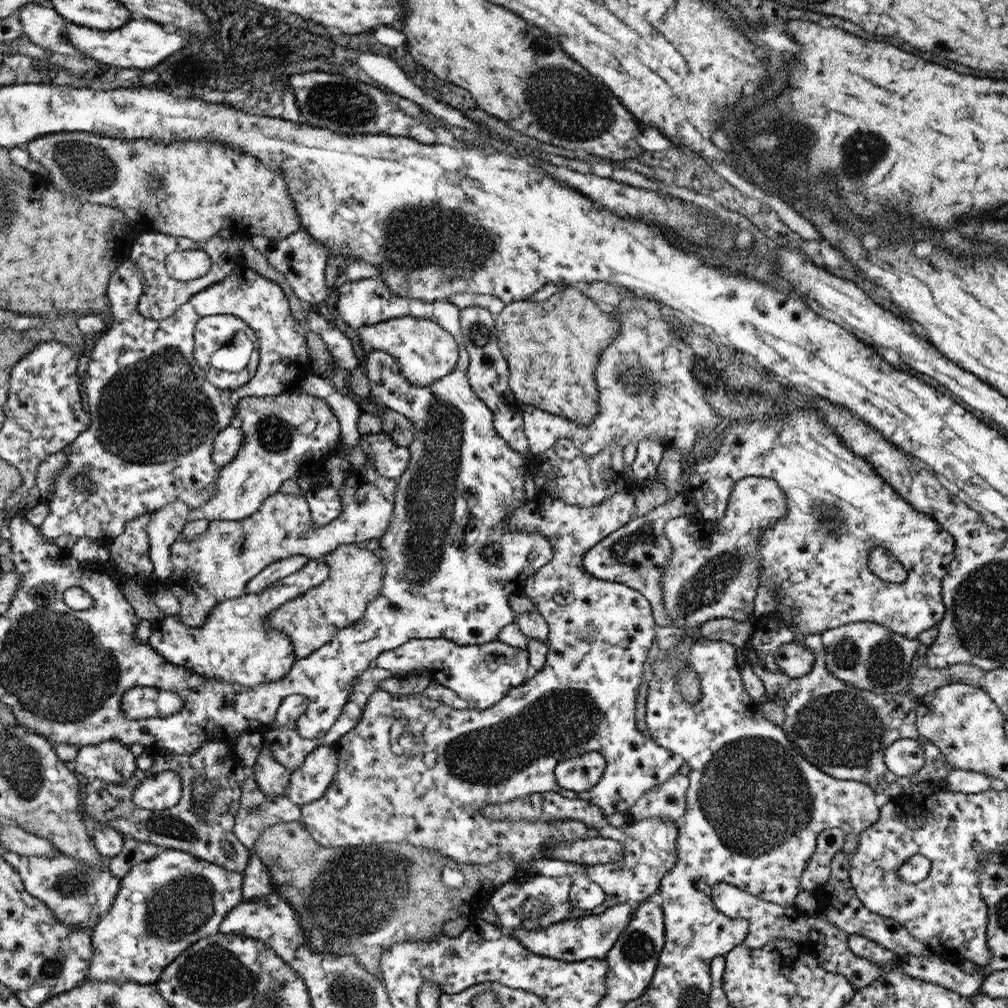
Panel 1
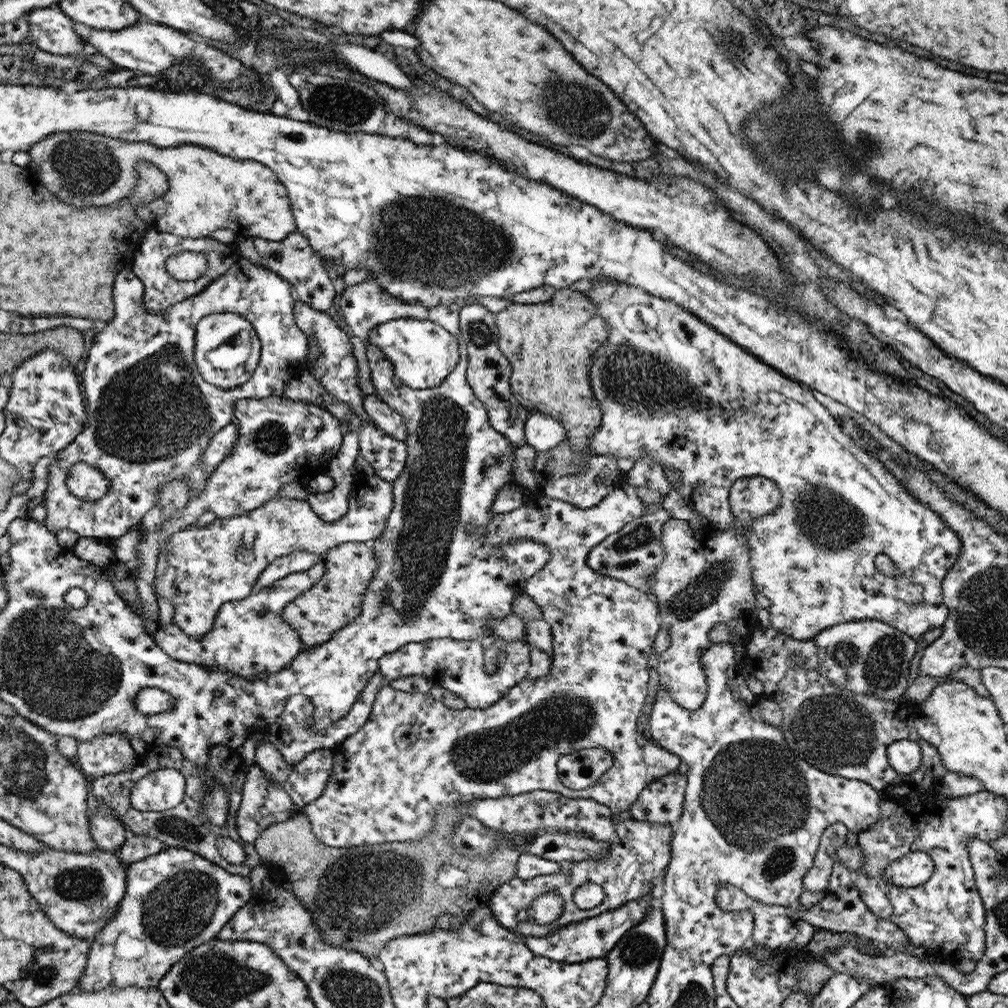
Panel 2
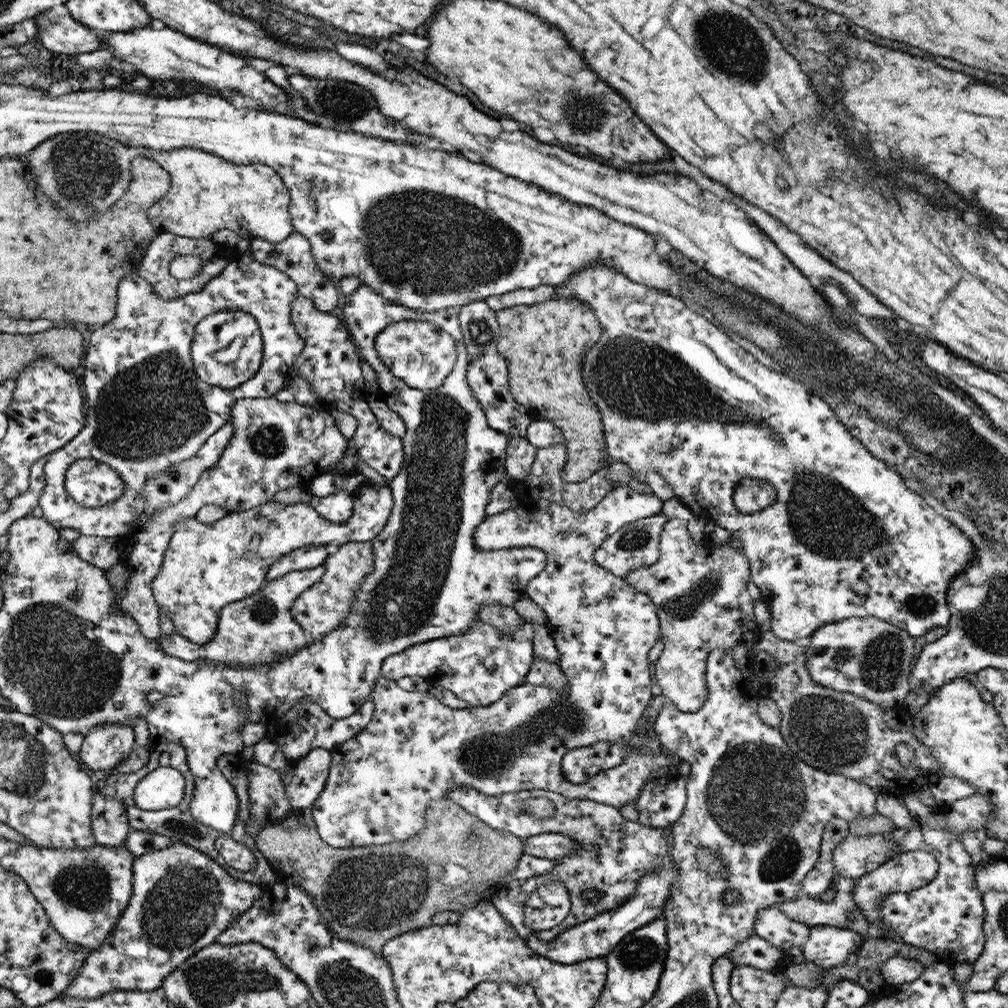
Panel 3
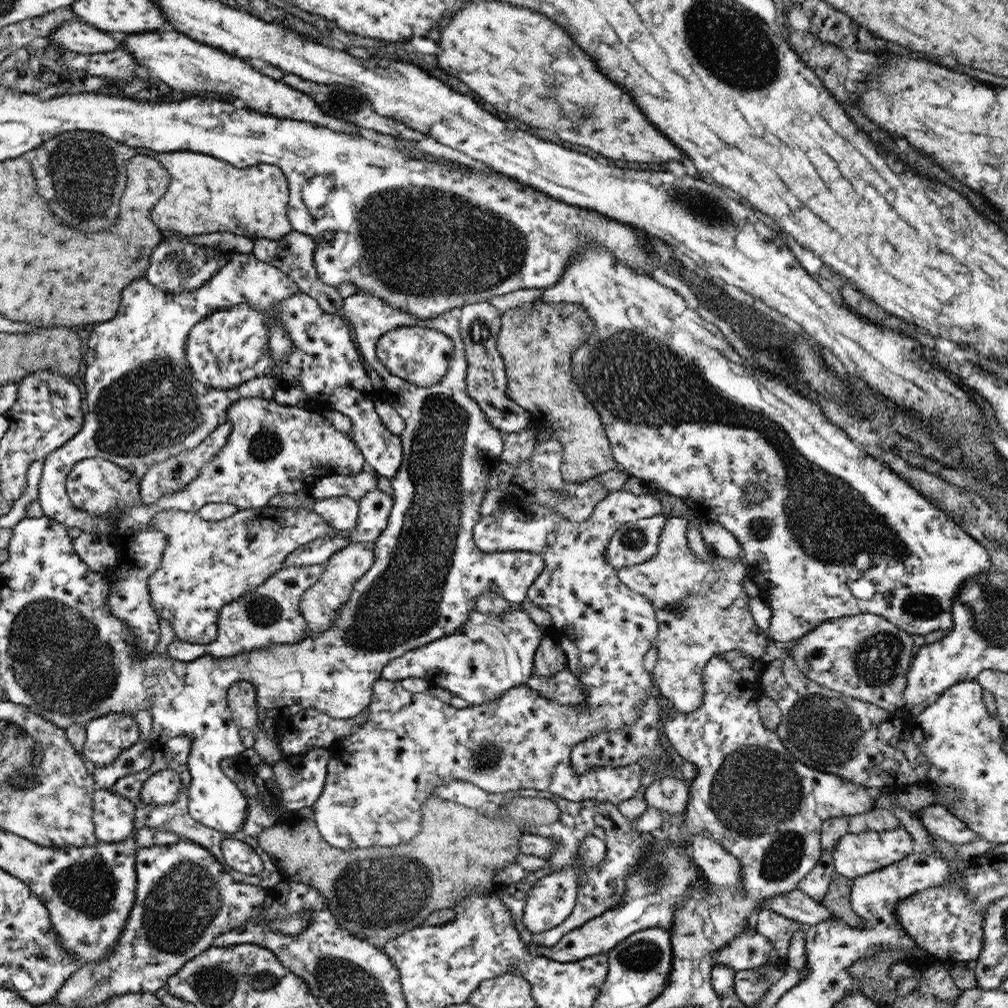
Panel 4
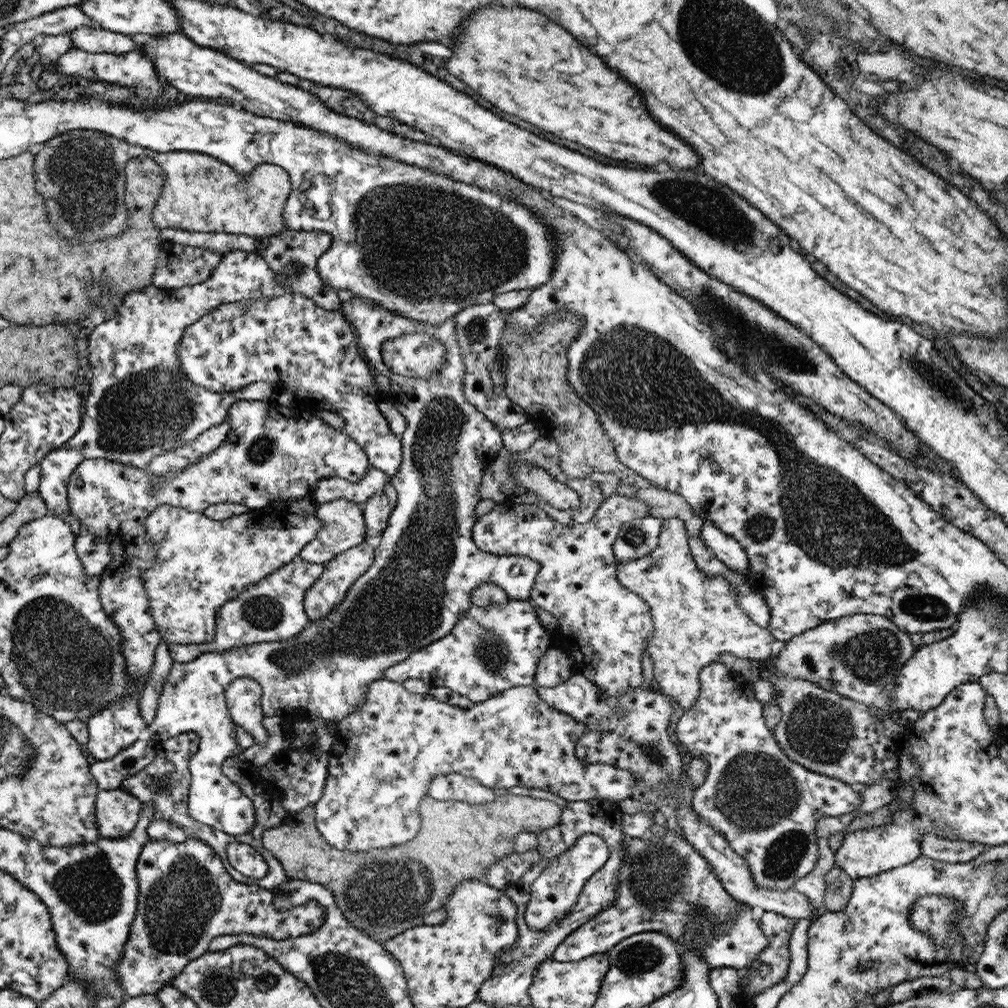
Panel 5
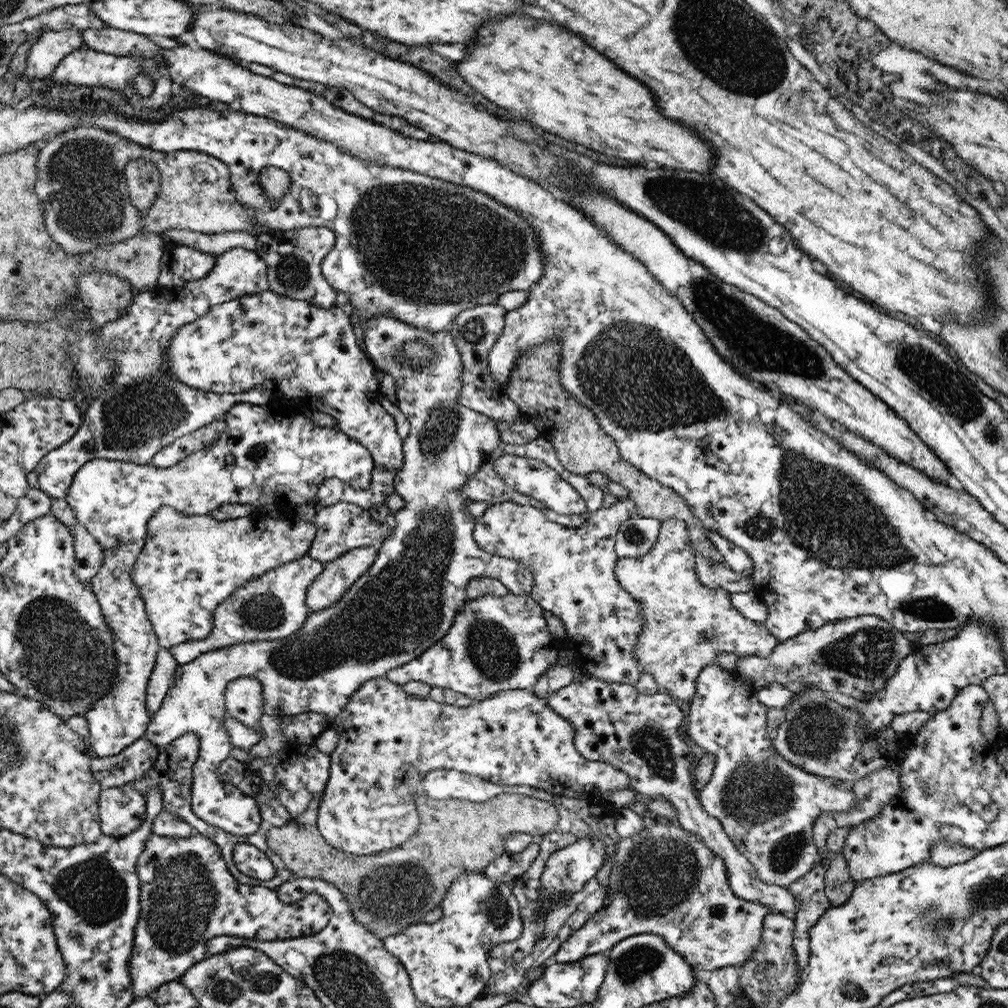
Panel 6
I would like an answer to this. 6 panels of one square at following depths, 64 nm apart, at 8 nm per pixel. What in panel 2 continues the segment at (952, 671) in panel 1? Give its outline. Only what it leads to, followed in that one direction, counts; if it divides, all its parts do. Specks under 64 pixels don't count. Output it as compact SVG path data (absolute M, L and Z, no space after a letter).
M969 666L965 668L959 668L951 675L948 675L947 678L931 678L931 676L917 676L913 680L910 686L907 686L903 694L905 700L909 704L913 704L917 707L929 693L939 685L941 682L949 682L949 680L955 679L956 681L963 681L964 684L971 686L973 690L980 696L989 697L987 689L981 684L981 679L979 678L979 670L973 670Z

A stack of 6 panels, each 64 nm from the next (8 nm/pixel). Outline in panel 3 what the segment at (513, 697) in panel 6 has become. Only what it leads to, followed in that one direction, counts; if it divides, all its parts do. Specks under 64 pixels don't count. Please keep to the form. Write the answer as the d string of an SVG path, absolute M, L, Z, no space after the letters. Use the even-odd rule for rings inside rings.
M624 486L622 488L612 488L606 496L603 496L603 499L599 503L591 508L591 510L583 512L583 514L577 514L577 512L573 512L573 510L561 506L561 504L547 501L545 503L531 503L531 506L526 504L526 506L523 507L519 506L518 508L507 509L503 512L486 516L483 521L475 527L475 531L473 531L473 540L477 548L481 550L497 551L510 550L511 548L539 548L539 550L545 552L545 566L537 576L533 576L533 578L527 582L523 596L530 598L539 606L545 613L545 617L547 617L546 624L548 626L553 626L551 629L551 638L553 639L555 648L559 651L558 662L556 664L557 667L559 667L559 671L563 672L563 675L567 677L569 686L567 686L565 692L563 692L561 688L557 690L557 688L531 686L531 684L524 683L505 691L499 700L494 700L491 704L452 709L447 705L441 704L429 691L409 692L399 688L399 685L395 684L394 680L387 680L379 675L374 682L374 688L370 692L371 702L373 702L371 720L363 727L360 733L353 735L343 743L333 745L329 749L331 756L329 778L327 778L321 794L309 807L311 816L313 816L314 819L314 826L317 828L318 836L322 837L322 840L331 848L345 849L385 845L408 840L408 838L414 837L423 828L426 807L434 800L436 801L440 797L446 796L449 789L461 786L471 787L487 796L497 796L505 793L519 792L521 790L547 790L571 800L592 800L593 802L608 804L609 806L619 809L630 800L635 801L638 798L639 792L643 786L650 781L651 776L674 771L674 757L667 756L660 752L643 752L643 746L637 745L637 739L634 733L637 720L641 717L641 713L645 710L646 706L652 701L651 692L649 692L649 690L651 690L651 674L649 674L651 667L647 661L647 652L649 652L649 648L651 648L660 637L655 605L649 600L648 596L628 586L623 578L613 575L613 573L607 571L607 569L603 569L603 567L597 565L595 559L593 559L595 550L601 546L601 543L607 536L613 534L613 532L619 530L619 528L631 521L639 520L641 517L647 518L647 516L659 514L662 503L663 502L659 501L654 495L645 496L643 494L637 494L635 491L631 490L631 488ZM619 739L623 739L625 743L631 745L631 750L627 750L627 754L625 754L625 758L623 758L623 762L621 762L619 766L599 771L595 776L587 777L585 783L571 783L571 781L565 780L563 773L561 773L561 758L563 758L565 752L597 741L619 741Z

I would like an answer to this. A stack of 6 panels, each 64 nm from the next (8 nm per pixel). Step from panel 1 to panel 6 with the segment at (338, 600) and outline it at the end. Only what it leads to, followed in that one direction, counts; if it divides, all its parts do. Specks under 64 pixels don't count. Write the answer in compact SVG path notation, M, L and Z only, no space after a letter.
M372 545L359 546L345 551L325 563L321 574L306 591L309 612L319 611L337 603L343 594L374 564L377 548Z

